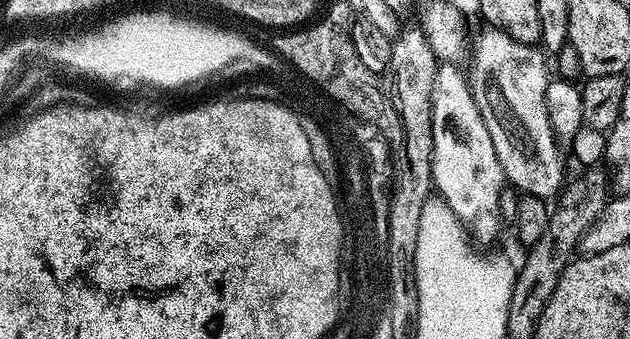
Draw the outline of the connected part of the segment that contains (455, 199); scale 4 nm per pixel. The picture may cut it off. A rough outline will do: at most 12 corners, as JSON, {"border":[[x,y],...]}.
{"border":[[433,80],[432,182],[480,236],[506,186],[473,85]]}

